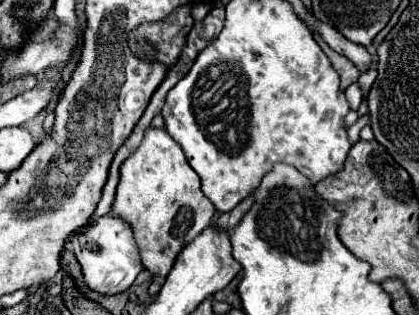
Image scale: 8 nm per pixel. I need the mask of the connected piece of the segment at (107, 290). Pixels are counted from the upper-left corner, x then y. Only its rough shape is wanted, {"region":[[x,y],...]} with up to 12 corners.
{"region":[[113,213],[71,235],[85,283],[115,295],[143,271],[131,225]]}

